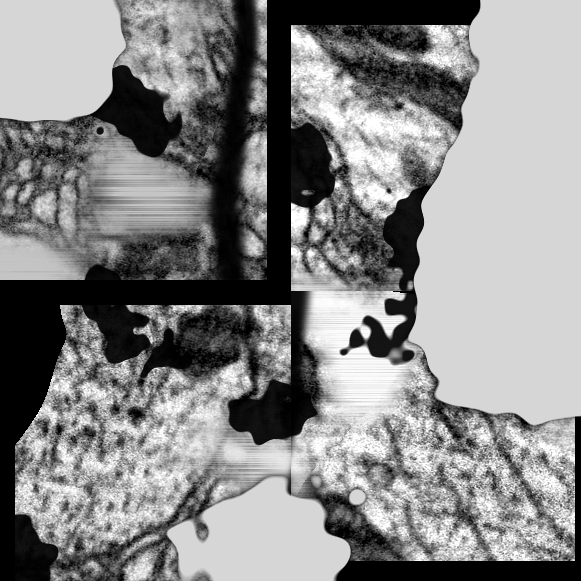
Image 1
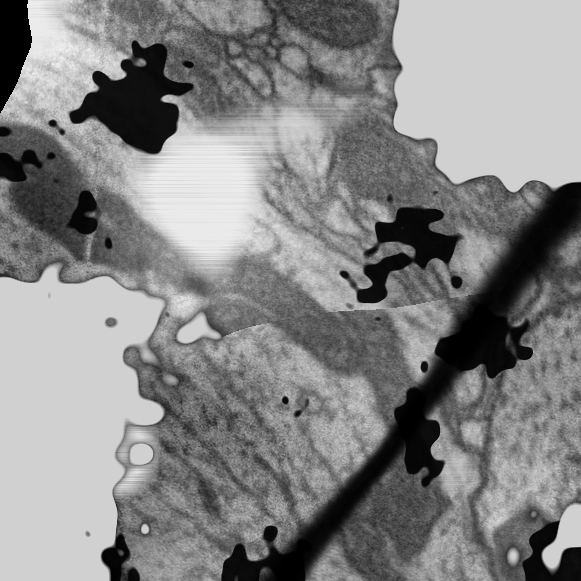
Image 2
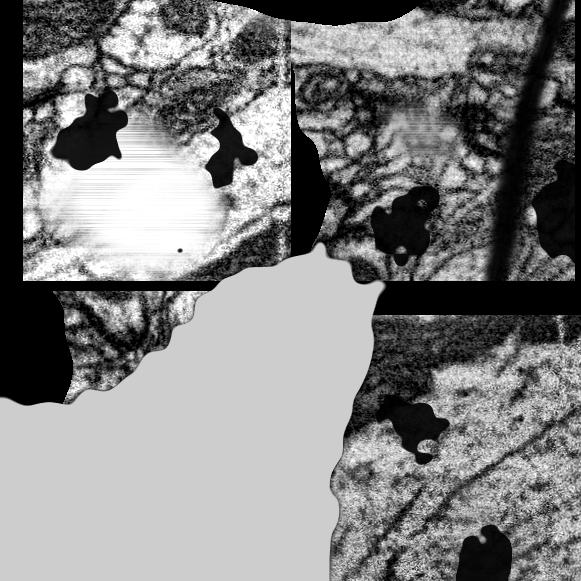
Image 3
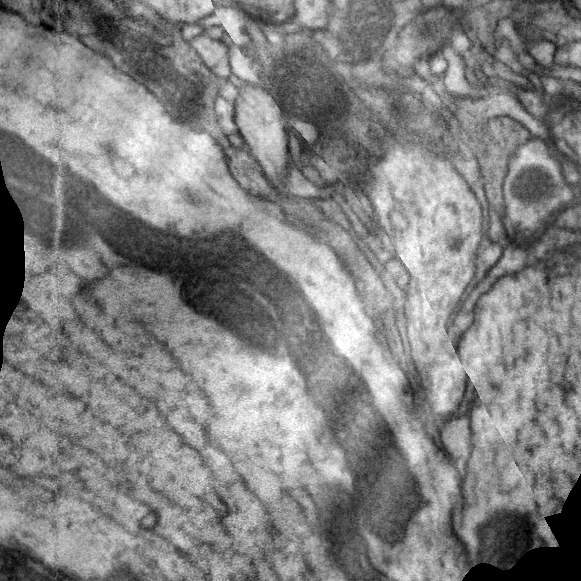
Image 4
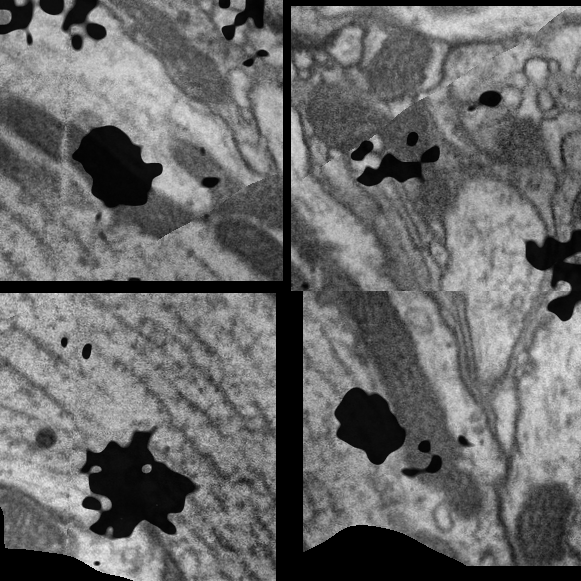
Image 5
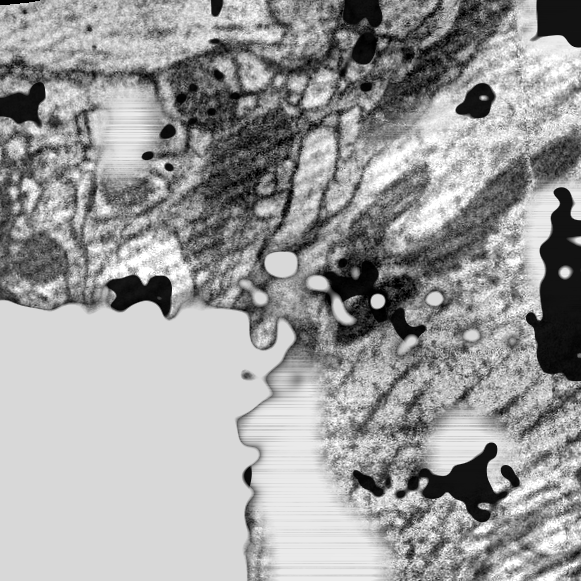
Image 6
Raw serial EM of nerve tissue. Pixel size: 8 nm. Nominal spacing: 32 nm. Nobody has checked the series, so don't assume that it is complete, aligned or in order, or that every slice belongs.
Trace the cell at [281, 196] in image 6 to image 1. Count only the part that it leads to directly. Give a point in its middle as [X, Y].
[261, 99]

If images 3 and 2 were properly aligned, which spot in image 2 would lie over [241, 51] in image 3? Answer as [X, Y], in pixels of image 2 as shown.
[143, 8]

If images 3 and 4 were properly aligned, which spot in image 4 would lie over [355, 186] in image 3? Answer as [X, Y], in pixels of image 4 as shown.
[540, 95]

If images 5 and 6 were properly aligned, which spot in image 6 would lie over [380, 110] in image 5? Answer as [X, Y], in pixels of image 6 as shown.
[220, 137]

